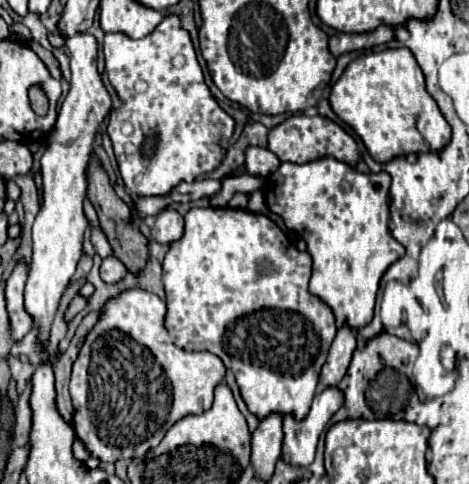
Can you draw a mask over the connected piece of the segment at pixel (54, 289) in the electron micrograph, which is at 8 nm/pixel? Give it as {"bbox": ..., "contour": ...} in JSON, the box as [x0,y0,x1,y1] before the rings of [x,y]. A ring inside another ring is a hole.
{"bbox":[25,32,111,346],"contour":[[[79,32],[67,38],[67,48],[71,52],[71,90],[61,106],[55,128],[49,134],[47,150],[41,158],[43,204],[33,224],[33,260],[25,284],[25,310],[39,330],[37,346],[49,342],[51,322],[59,308],[61,294],[71,282],[81,258],[83,232],[89,226],[83,214],[83,200],[87,196],[85,170],[91,160],[95,130],[111,110],[111,96],[105,90],[101,76],[95,74],[95,36]]]}

